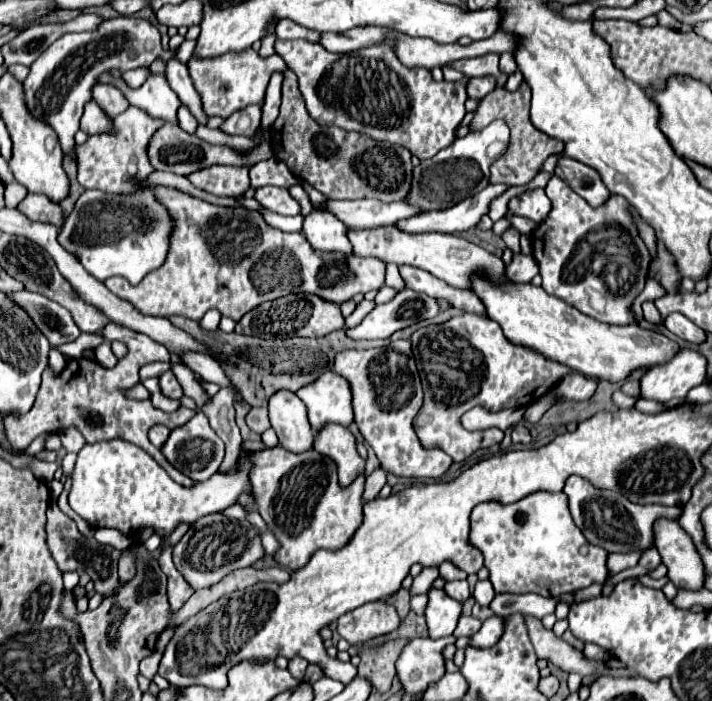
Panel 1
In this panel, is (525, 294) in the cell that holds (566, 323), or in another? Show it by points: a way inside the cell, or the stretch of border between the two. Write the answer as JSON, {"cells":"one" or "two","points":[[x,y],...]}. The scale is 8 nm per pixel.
{"cells":"one","points":[[543,314]]}

